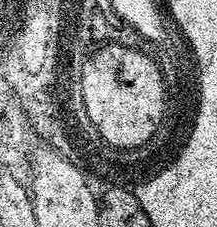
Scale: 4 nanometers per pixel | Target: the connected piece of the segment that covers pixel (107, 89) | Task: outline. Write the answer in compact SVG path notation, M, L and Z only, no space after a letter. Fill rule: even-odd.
M105 44L88 57L82 68L82 96L86 115L97 121L97 127L115 144L138 144L145 140L161 115L160 80L152 63L137 56L134 48L122 44Z

